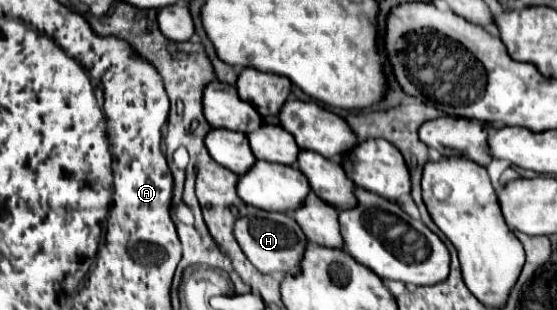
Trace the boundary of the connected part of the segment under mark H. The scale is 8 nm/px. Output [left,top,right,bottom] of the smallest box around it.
[233,212,309,274]

